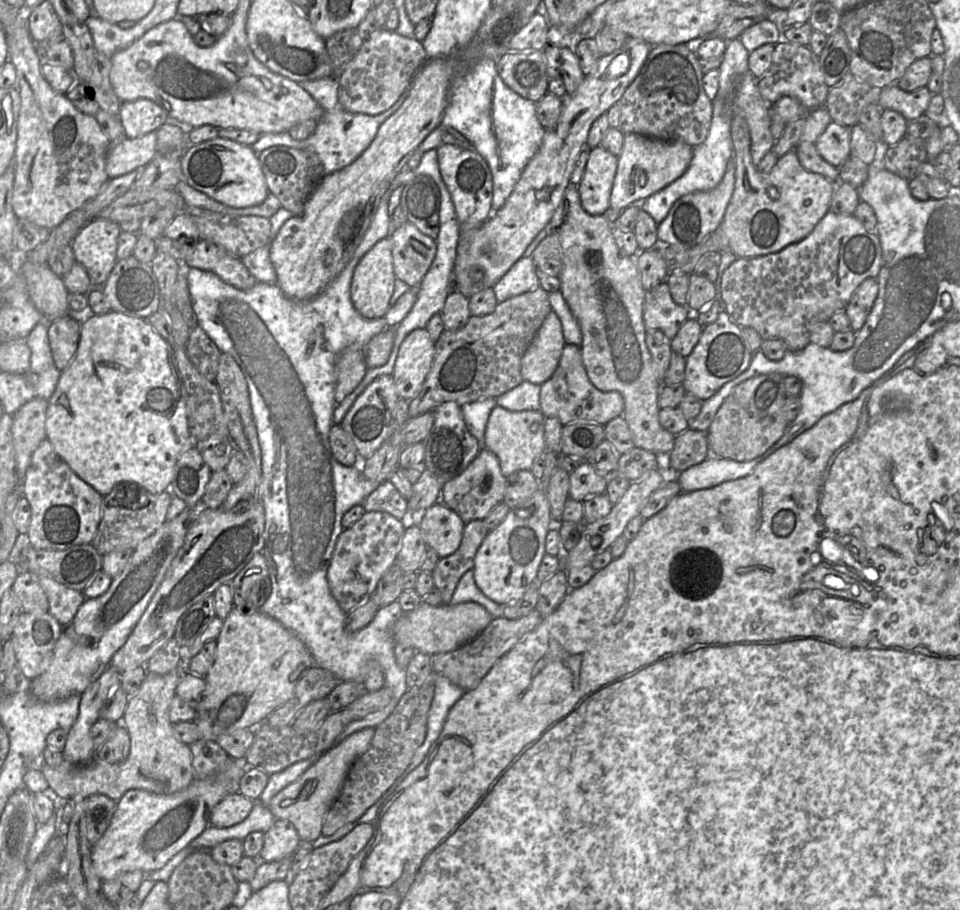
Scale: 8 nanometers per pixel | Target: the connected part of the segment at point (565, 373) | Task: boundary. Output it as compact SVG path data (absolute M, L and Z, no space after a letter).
M566 344L557 369L552 377L541 385L540 411L548 417L556 417L563 426L575 422L594 422L605 426L624 412L624 398L617 391L602 392L589 380L583 364L580 347Z

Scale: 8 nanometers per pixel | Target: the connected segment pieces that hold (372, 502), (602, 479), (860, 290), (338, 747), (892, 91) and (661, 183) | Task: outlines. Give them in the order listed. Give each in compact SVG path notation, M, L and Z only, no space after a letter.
M391 481L381 483L363 502L365 512L386 512L402 520L408 511L408 501Z
M588 462L581 465L570 474L569 497L583 502L606 492L609 477L599 474Z
M876 278L865 279L854 291L845 313L852 331L858 332L865 324L878 296L879 284Z
M375 728L361 729L321 754L295 782L278 792L267 808L276 819L290 821L298 832L301 844L311 844L322 835L324 818L338 797L345 777L356 761L370 746Z
M892 83L882 88L878 104L884 110L894 110L912 122L926 113L932 95L927 86L908 92Z
M637 133L624 135L610 198L610 208L614 210L624 210L632 204L640 205L643 200L680 178L693 157L693 147L681 141L663 141Z

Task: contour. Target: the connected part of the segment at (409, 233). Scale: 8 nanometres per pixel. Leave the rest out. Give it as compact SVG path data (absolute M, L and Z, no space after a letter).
M407 221L390 233L392 241L393 268L396 278L410 287L418 287L429 270L436 251L436 241L423 234L412 222Z

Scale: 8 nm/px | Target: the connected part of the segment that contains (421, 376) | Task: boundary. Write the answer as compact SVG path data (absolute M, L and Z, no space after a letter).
M426 328L411 331L402 341L392 374L400 399L413 400L431 370L435 342Z

